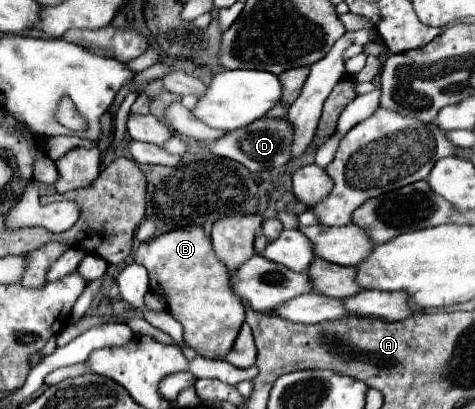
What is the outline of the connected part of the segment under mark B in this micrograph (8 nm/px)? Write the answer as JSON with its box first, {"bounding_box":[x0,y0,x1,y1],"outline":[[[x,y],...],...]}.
{"bounding_box":[134,225,246,359],"outline":[[[186,225],[140,243],[134,261],[146,267],[150,291],[166,301],[168,313],[184,327],[184,341],[196,349],[198,355],[216,359],[230,351],[244,323],[246,307],[240,297],[230,291],[226,265],[214,255],[210,237],[202,225]]]}

